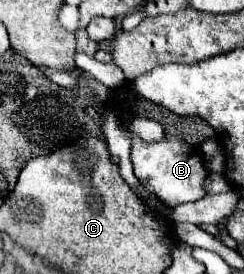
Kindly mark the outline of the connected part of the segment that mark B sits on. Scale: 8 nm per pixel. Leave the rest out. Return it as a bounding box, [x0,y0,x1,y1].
[131,136,209,208]

